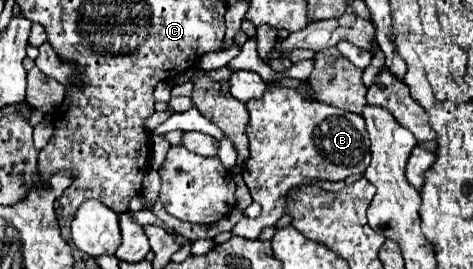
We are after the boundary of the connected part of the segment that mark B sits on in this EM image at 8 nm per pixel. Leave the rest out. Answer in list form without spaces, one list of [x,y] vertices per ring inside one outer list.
[[[293,88],[265,90],[263,98],[247,102],[247,110],[251,114],[251,122],[247,128],[251,156],[243,166],[243,180],[249,186],[253,200],[263,206],[263,212],[255,220],[239,220],[233,226],[233,234],[237,236],[257,238],[265,226],[273,226],[283,216],[285,196],[291,188],[301,184],[311,184],[313,180],[345,180],[347,176],[363,174],[369,166],[371,160],[369,138],[361,114],[339,110],[335,106],[321,104],[317,100],[307,100],[301,94],[295,94]]]

